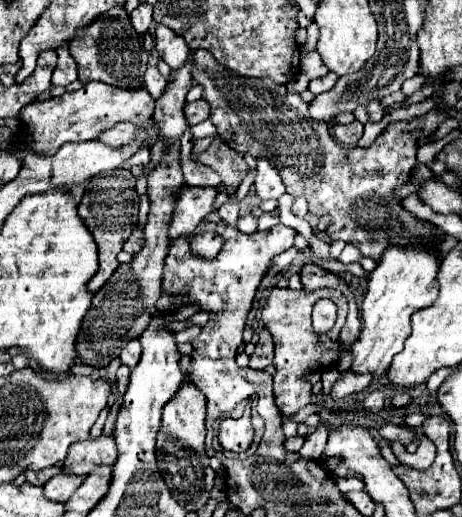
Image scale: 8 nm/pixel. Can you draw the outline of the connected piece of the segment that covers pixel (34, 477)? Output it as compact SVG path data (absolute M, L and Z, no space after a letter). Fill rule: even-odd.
M60 464L60 468L58 466L54 466L54 468L46 468L46 470L40 470L40 472L26 472L24 476L26 476L26 480L30 482L30 484L34 484L34 486L44 486L52 476L56 476L56 474L60 474L62 472L62 464Z

